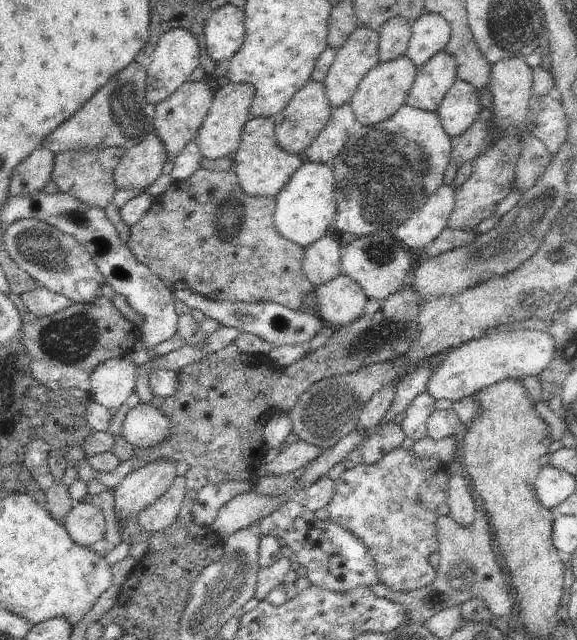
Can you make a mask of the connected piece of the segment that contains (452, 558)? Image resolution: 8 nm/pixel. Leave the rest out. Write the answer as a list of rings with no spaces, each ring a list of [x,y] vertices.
[[[450,514],[439,516],[436,520],[438,539],[441,548],[440,564],[436,568],[436,575],[431,584],[411,592],[389,588],[383,583],[369,587],[377,597],[392,600],[406,606],[407,622],[424,624],[437,612],[461,605],[472,598],[485,598],[492,614],[497,617],[511,614],[511,602],[507,602],[507,594],[503,592],[503,572],[495,562],[495,554],[491,550],[493,532],[487,514],[476,518],[470,525],[460,525]]]

